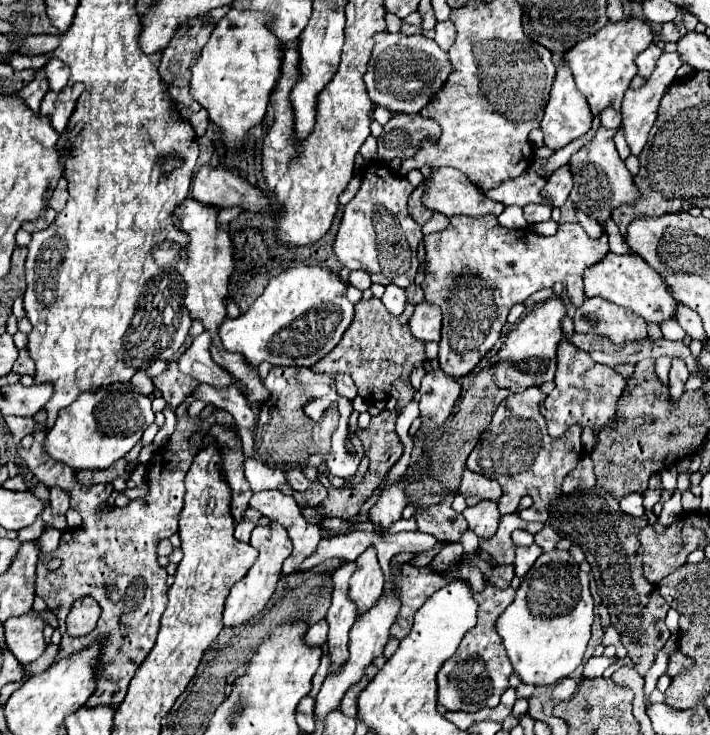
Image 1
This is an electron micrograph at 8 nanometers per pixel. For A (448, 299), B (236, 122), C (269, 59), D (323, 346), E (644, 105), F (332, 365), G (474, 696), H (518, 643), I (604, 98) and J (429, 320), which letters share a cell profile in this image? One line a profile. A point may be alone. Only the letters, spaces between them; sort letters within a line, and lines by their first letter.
A
B C
D
E
F
G
H
I
J

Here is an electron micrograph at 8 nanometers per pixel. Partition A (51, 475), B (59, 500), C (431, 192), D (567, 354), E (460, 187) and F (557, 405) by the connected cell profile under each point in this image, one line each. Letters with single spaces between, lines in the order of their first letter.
A
B
C E
D F

